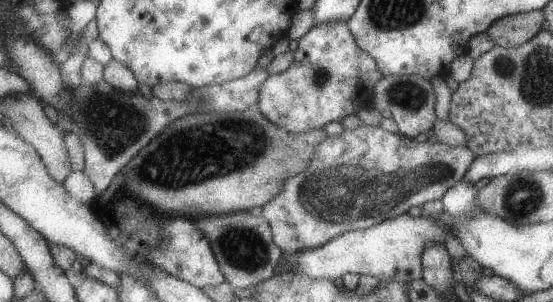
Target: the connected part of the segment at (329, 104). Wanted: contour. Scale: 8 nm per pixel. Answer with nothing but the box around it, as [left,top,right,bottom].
[259,23,383,134]

